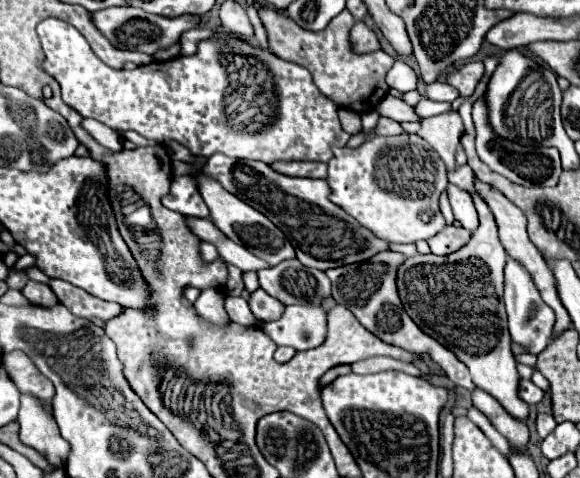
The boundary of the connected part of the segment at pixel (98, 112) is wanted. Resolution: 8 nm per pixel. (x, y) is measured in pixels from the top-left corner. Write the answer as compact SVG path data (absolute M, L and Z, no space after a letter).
M44 19L38 25L38 37L44 49L42 69L60 83L62 101L82 117L92 117L118 133L132 129L160 143L174 139L188 147L192 155L206 159L214 153L224 153L268 165L274 161L326 163L332 159L332 147L344 147L350 139L340 127L336 105L318 91L304 67L284 61L262 47L252 47L230 33L218 33L202 41L190 57L176 57L166 63L152 61L134 71L116 71L102 63L82 33L60 19Z

